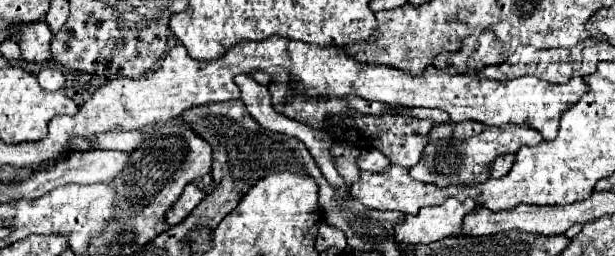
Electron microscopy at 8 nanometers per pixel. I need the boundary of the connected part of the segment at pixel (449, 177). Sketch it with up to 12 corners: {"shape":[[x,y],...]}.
{"shape":[[529,126],[425,146],[411,176],[441,188],[489,178],[491,162],[537,146]]}

